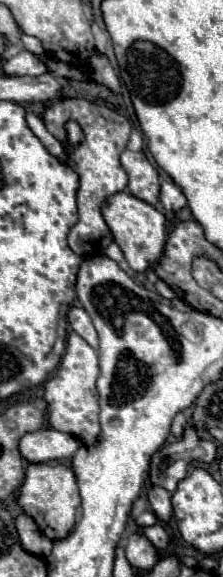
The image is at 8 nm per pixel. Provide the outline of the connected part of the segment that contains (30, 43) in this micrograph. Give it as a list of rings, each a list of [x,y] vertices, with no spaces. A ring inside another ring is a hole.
[[[21,33],[21,41],[23,41],[23,45],[25,45],[25,49],[27,49],[27,51],[31,51],[31,53],[35,53],[35,55],[45,55],[45,51],[43,51],[43,47],[41,47],[41,41],[39,41],[39,39],[29,37],[29,35],[23,35],[23,33]]]

